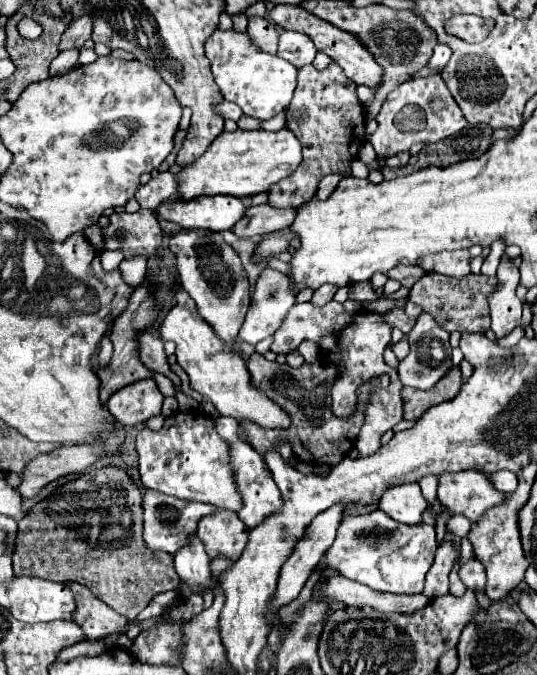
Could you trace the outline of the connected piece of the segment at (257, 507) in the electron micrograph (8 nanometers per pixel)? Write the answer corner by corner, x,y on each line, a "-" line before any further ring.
217,416
215,418
215,428
225,440
231,442
231,466
233,466
233,472
235,472
235,484
237,484
241,496
243,496
243,502
245,502
245,506
237,514
247,524
247,528
255,528
259,522
265,520
267,514
275,512
275,508
279,508
279,504
283,504
281,496
279,496
279,488
273,482
273,476
271,476
269,468
265,466
263,458
249,444
239,440
239,436
237,436
239,422
235,418

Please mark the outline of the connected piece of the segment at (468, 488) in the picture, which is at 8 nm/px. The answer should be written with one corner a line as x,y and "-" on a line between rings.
445,472
439,476
437,498
453,514
463,514
471,522
485,510
503,502
503,492
495,490
483,472

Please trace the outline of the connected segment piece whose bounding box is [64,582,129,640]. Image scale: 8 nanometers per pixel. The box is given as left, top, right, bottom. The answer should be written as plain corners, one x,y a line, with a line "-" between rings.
66,582
72,592
75,592
77,612
73,620
83,628
89,640
101,640
111,634
123,634
127,626
127,618
113,612
107,604
103,604
97,596
93,596
87,588
76,582

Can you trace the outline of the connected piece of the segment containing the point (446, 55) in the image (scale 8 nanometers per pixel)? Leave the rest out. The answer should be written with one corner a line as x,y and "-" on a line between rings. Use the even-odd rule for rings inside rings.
437,44
431,60
427,62
427,66
429,66
431,70
443,70
443,68
447,66
449,58
451,58
451,48
449,48
447,44

